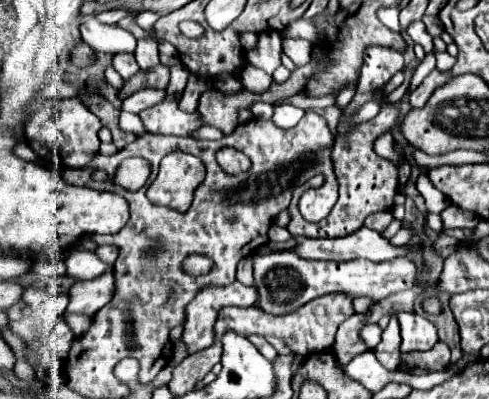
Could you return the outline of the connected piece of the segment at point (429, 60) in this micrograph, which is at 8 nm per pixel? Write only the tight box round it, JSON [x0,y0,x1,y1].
[406,50,436,95]

